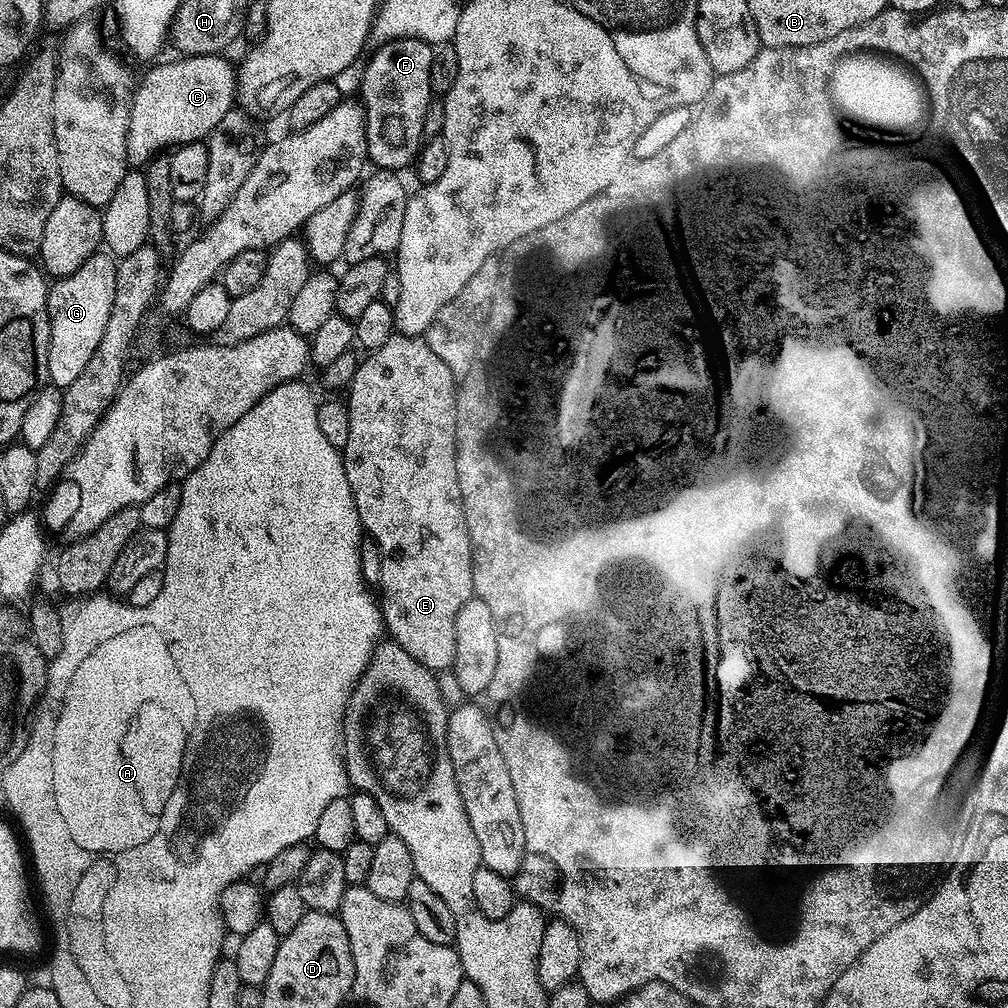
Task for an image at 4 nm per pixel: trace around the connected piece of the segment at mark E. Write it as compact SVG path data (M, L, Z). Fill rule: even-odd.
M394 334L390 338L390 342L386 342L386 346L378 346L371 349L367 353L368 356L359 361L356 365L356 373L352 379L352 383L346 389L346 403L348 405L348 413L350 414L350 438L346 438L346 446L342 449L344 457L344 469L346 470L346 478L350 482L350 490L354 494L354 502L358 506L358 518L360 519L360 527L365 533L372 535L372 540L376 543L376 548L380 551L380 592L378 588L378 603L382 609L382 624L390 635L391 643L397 644L410 656L414 658L423 668L429 670L437 670L436 668L451 669L452 662L456 657L456 616L462 610L462 606L468 600L473 599L472 590L472 543L468 537L466 530L466 522L464 521L464 511L462 510L462 502L460 501L460 491L458 490L458 478L456 477L456 390L458 387L457 377L453 376L450 366L446 366L446 362L442 362L442 358L438 358L438 354L434 354L434 350L430 350L427 339L424 336L402 336Z

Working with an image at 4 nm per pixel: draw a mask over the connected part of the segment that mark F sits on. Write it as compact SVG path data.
M406 37L379 45L374 52L376 53L369 58L368 65L366 63L363 65L358 89L358 96L364 110L368 160L376 163L375 167L380 170L401 170L400 168L406 167L407 164L409 167L415 161L426 139L424 123L428 120L428 107L434 99L430 86L432 45L418 38Z

